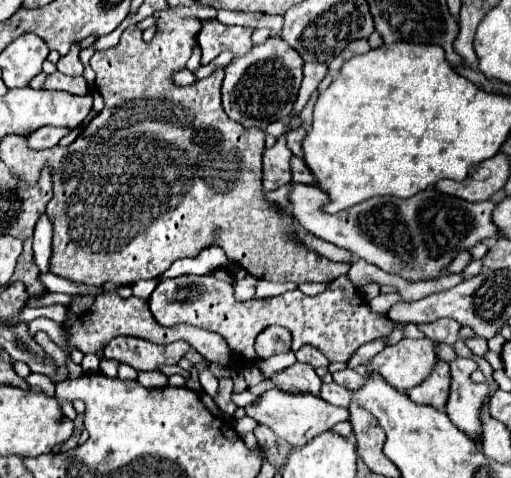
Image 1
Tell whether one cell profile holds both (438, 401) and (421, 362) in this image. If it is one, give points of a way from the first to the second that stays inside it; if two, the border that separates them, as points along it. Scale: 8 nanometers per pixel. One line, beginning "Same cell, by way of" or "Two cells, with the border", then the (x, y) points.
Two cells, with the border (405, 392), (412, 387), (416, 387), (416, 385), (419, 385), (426, 379), (437, 363), (437, 358)

